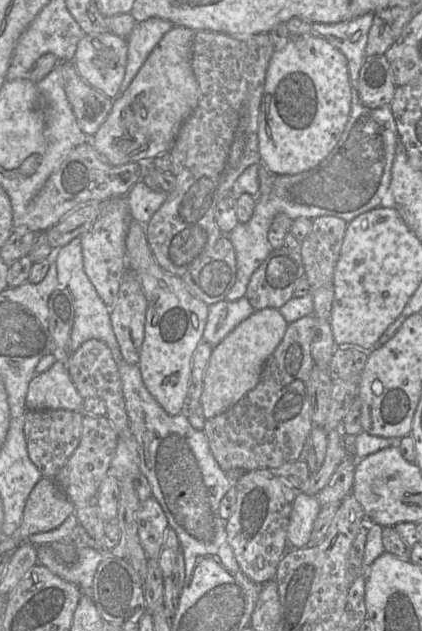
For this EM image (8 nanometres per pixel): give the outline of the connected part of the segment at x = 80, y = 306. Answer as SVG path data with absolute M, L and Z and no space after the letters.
M80 237L74 238L70 243L59 249L56 264L58 275L57 288L68 289L74 300L75 319L70 336L69 352L74 353L85 341L90 339L97 339L104 342L110 349L113 359L117 364L122 382L124 399L127 401L128 397L128 402L133 403L133 394L136 388L135 384L140 382L141 371L138 365L128 364L122 357L121 350L111 324L111 309L109 309L101 300L96 289L85 273Z

